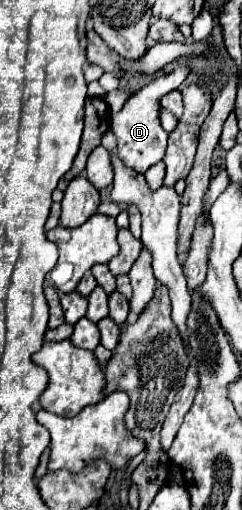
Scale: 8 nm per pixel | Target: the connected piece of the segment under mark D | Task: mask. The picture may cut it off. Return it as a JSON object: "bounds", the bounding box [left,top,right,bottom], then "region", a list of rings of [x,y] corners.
{"bounds":[111,68,189,172],"region":[[[177,68],[171,74],[163,74],[163,76],[155,78],[151,84],[143,86],[135,94],[131,94],[131,98],[127,98],[123,108],[117,114],[113,114],[111,130],[117,136],[117,154],[119,154],[119,158],[123,158],[125,166],[129,166],[137,172],[145,172],[149,166],[163,160],[165,150],[167,150],[167,132],[163,130],[161,118],[159,118],[161,116],[161,98],[165,94],[169,94],[171,90],[179,88],[181,82],[187,78],[187,74],[189,74],[187,68]]]}

